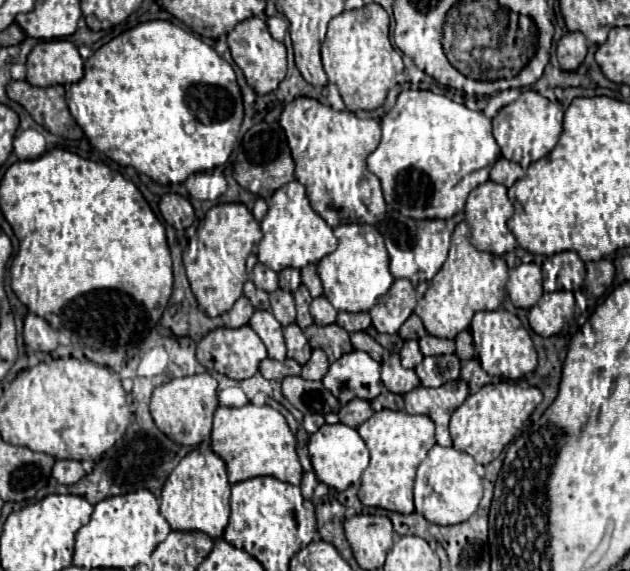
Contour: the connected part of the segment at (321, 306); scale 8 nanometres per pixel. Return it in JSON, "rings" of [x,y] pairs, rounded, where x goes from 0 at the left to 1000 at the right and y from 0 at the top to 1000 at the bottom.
{"rings":[[[506,518],[494,529],[494,553],[500,560],[500,567],[506,571],[519,571],[529,567],[535,557],[535,543],[525,536],[525,529],[516,518]]]}

